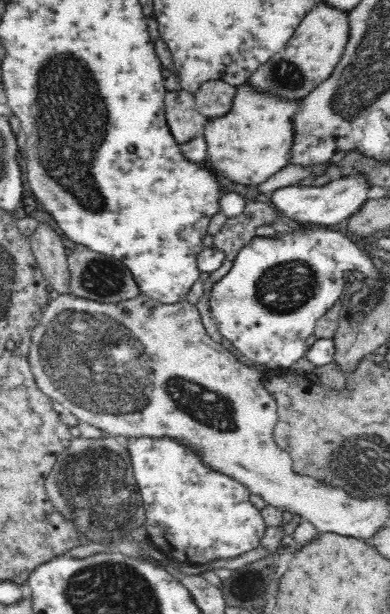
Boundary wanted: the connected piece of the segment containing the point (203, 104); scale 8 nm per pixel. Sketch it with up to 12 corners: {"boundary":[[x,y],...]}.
{"boundary":[[222,79],[193,92],[197,111],[210,119],[231,109],[235,90]]}

